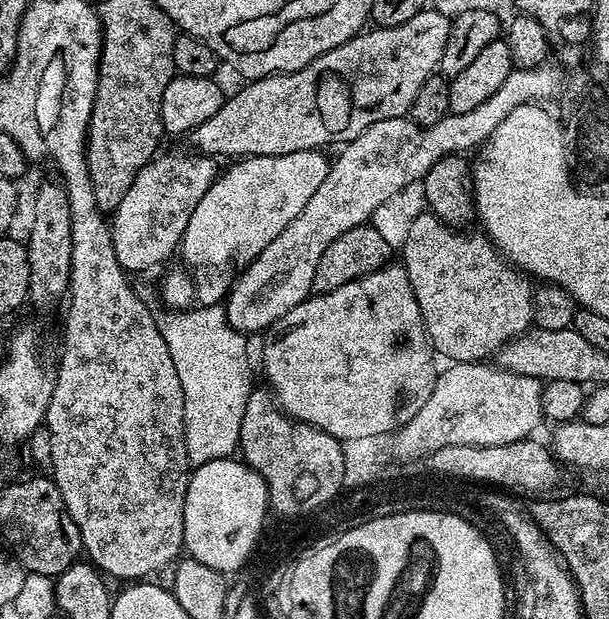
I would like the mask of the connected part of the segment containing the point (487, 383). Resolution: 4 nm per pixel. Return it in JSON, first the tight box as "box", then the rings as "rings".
{"box":[391,361,544,461],"rings":[[[488,361],[452,363],[437,374],[426,405],[395,432],[391,454],[403,461],[424,461],[446,445],[489,447],[529,438],[544,419],[543,392],[541,380],[505,371]]]}

